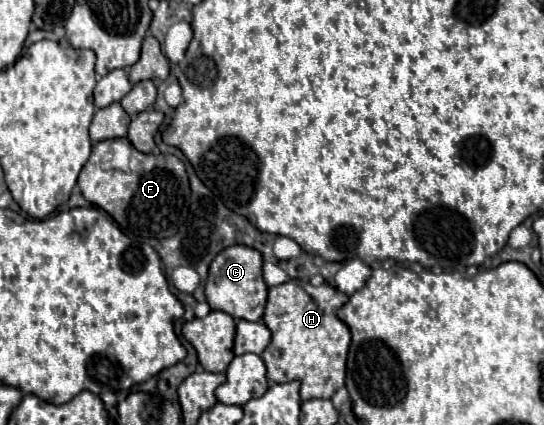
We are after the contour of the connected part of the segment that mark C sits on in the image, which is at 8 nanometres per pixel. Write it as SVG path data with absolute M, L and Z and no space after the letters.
M245 244L229 246L209 266L209 278L205 284L205 296L211 310L221 310L235 320L243 318L249 322L261 320L267 304L267 284L263 280L263 256L259 250Z

